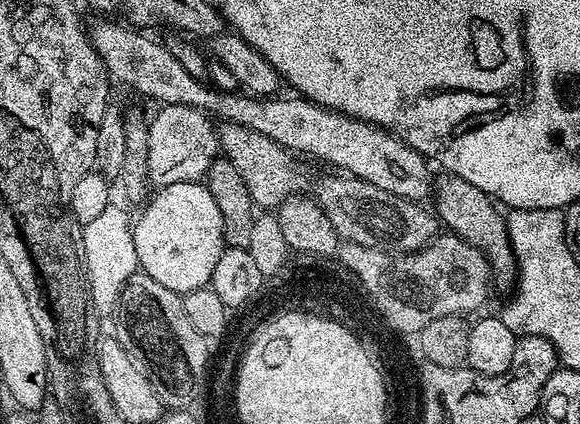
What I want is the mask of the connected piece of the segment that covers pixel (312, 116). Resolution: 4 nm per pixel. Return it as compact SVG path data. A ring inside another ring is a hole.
M103 16L96 18L99 19L92 26L90 23L89 37L108 75L114 81L116 78L121 85L152 98L155 104L192 106L219 122L253 128L253 132L269 136L269 140L288 152L320 158L336 166L339 169L336 171L346 172L350 177L360 178L369 184L377 184L377 188L385 188L385 192L407 198L410 202L422 203L423 197L432 193L433 170L428 159L383 127L319 106L302 96L260 97L247 92L216 89L206 81L198 82L183 67L182 60L161 43L154 42L147 35L150 33L140 32L127 24L118 26L115 22L106 22Z

